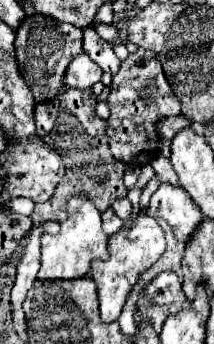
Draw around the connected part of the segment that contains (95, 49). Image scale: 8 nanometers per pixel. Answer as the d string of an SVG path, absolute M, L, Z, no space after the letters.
M84 28L84 52L106 72L106 74L116 74L120 68L120 60L114 54L112 46L98 36L94 28Z

